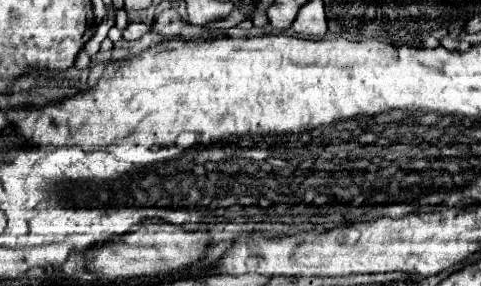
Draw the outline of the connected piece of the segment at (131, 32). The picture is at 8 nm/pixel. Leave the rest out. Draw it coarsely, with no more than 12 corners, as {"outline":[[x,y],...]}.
{"outline":[[133,22],[123,30],[125,40],[137,40],[151,26]]}

